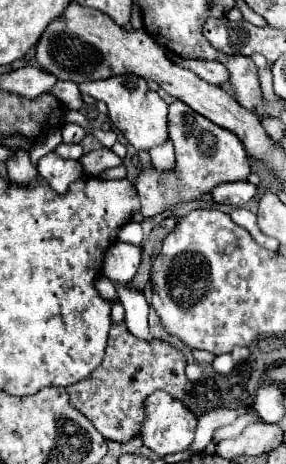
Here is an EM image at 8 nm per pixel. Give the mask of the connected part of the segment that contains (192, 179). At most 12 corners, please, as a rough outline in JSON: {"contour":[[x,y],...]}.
{"contour":[[170,104],[176,172],[136,178],[142,218],[246,180],[236,134]]}

